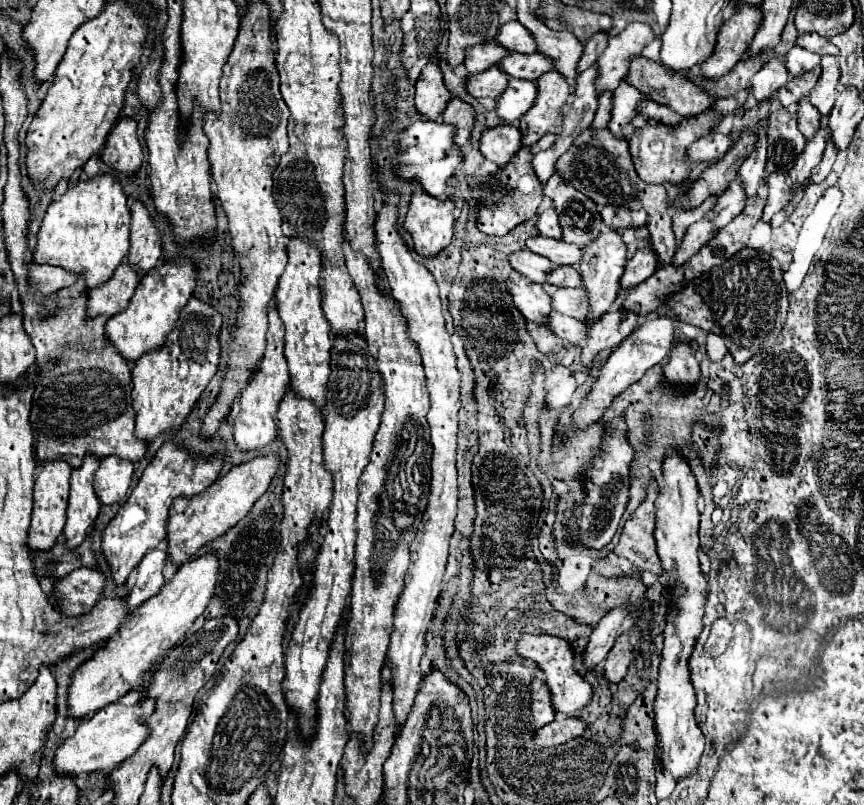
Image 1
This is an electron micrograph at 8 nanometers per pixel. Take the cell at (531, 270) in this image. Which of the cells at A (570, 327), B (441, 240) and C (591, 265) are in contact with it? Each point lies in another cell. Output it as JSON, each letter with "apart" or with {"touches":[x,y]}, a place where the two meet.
{"A":"apart","B":"apart","C":"apart"}

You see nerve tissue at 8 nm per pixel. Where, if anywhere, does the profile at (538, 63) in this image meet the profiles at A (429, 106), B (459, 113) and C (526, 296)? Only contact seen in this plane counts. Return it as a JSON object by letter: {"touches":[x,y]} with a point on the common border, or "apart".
{"A":"apart","B":"apart","C":"apart"}

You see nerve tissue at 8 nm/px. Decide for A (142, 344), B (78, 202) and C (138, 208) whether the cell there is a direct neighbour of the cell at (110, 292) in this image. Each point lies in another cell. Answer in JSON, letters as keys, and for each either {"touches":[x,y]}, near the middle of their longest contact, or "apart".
{"A":{"touches":[129,301]},"B":{"touches":[109,278]},"C":{"touches":[132,268]}}

